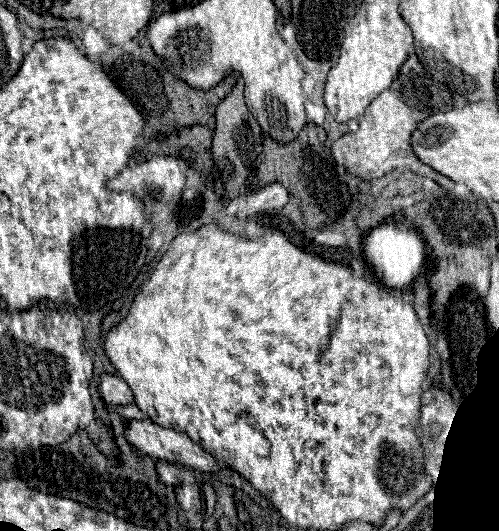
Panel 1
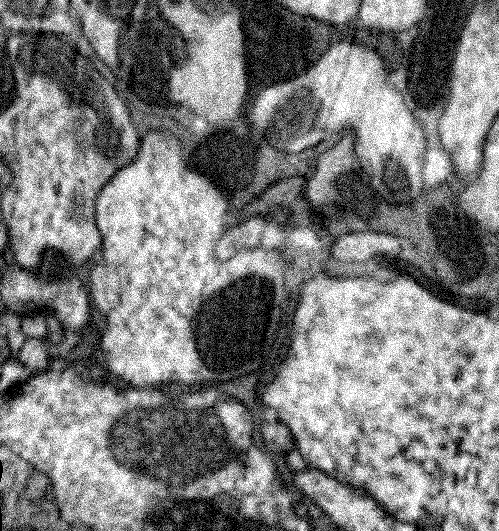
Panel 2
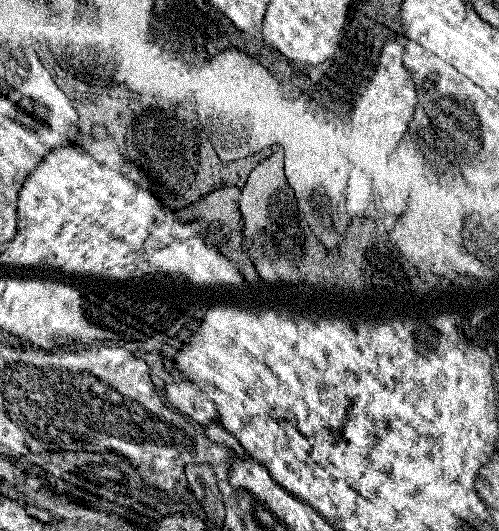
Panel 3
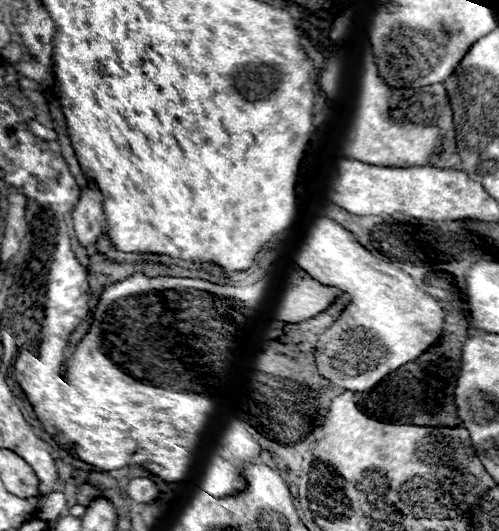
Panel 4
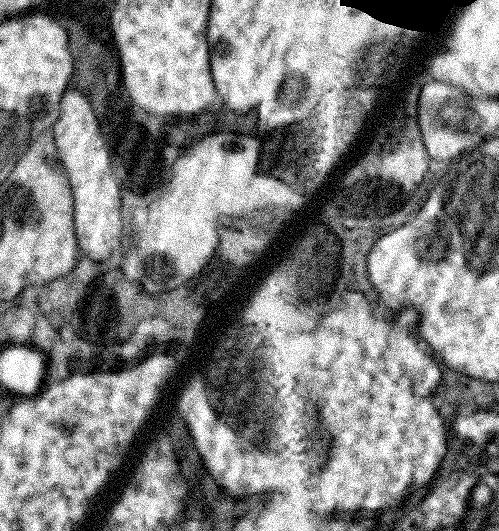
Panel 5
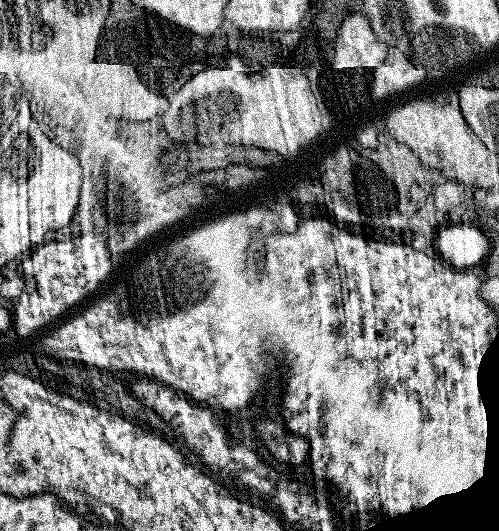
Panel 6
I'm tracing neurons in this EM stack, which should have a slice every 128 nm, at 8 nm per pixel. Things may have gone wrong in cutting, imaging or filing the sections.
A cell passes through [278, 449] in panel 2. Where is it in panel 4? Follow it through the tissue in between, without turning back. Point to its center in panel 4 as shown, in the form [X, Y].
[88, 218]

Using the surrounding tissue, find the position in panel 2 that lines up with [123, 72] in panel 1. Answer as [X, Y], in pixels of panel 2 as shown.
[222, 143]

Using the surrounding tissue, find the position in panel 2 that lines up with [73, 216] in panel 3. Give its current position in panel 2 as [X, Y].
[149, 237]

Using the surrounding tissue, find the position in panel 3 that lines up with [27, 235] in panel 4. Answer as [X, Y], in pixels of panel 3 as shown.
[183, 457]

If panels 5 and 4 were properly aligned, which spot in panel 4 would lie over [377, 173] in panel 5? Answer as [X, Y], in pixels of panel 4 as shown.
[336, 500]

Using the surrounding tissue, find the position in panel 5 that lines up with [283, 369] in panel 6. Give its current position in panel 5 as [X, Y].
[154, 483]

